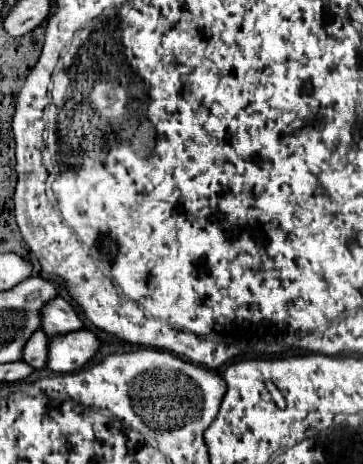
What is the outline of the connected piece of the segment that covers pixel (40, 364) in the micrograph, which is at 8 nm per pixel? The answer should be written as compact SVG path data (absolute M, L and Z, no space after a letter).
M36 330L30 336L30 342L26 342L26 348L22 350L22 360L32 368L40 370L46 366L46 356L48 356L48 336L42 330Z

